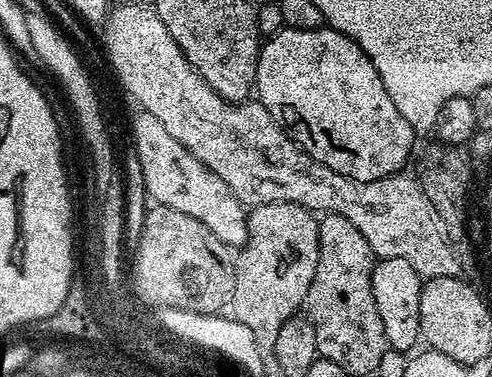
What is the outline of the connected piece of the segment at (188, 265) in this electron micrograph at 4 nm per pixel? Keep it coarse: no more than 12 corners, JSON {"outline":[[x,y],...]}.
{"outline":[[166,205],[145,214],[133,285],[147,304],[232,316],[259,351],[305,304],[314,210],[252,206],[230,246]]}

